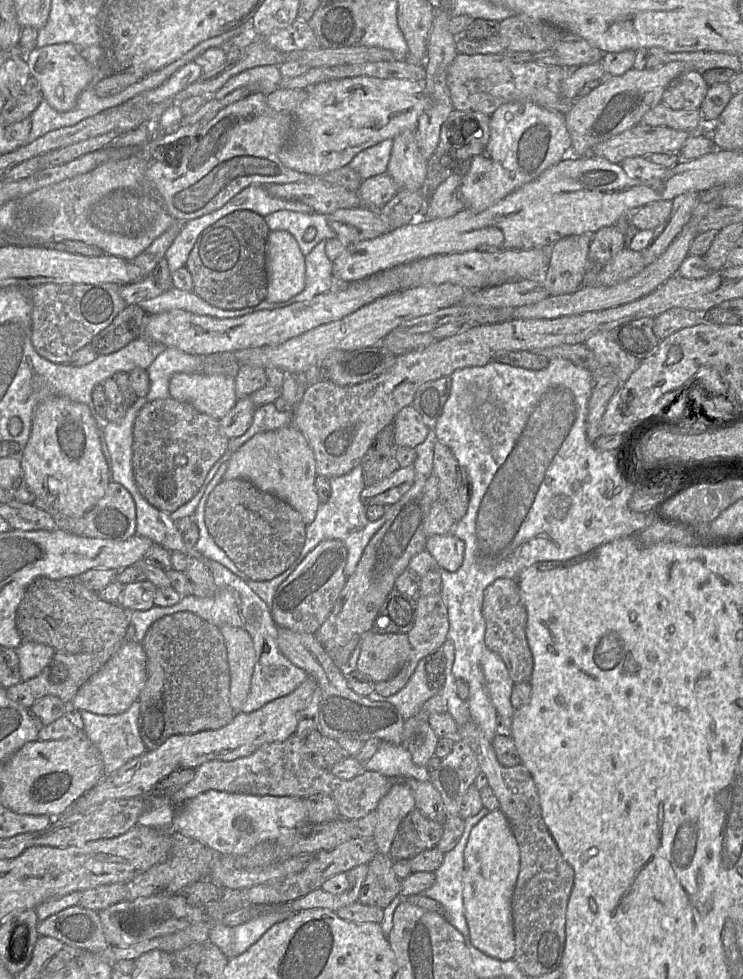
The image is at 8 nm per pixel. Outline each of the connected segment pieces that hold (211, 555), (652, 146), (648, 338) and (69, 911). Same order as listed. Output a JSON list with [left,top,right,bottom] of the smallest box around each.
[[194,461,248,581],[588,124,692,163],[612,317,660,359],[37,905,110,953]]

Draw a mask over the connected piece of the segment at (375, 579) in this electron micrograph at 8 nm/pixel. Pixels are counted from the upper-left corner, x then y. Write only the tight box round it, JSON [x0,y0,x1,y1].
[314,494,432,653]

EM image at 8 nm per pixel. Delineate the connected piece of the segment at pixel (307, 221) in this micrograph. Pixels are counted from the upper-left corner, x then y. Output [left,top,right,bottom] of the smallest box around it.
[265,210,337,256]

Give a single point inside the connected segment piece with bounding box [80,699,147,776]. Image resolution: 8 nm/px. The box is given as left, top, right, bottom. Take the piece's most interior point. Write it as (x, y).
(117, 737)

